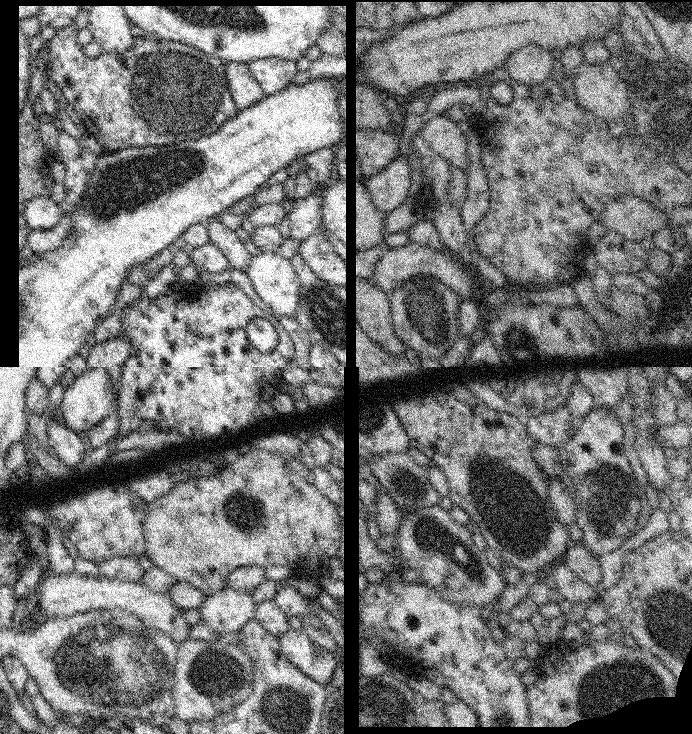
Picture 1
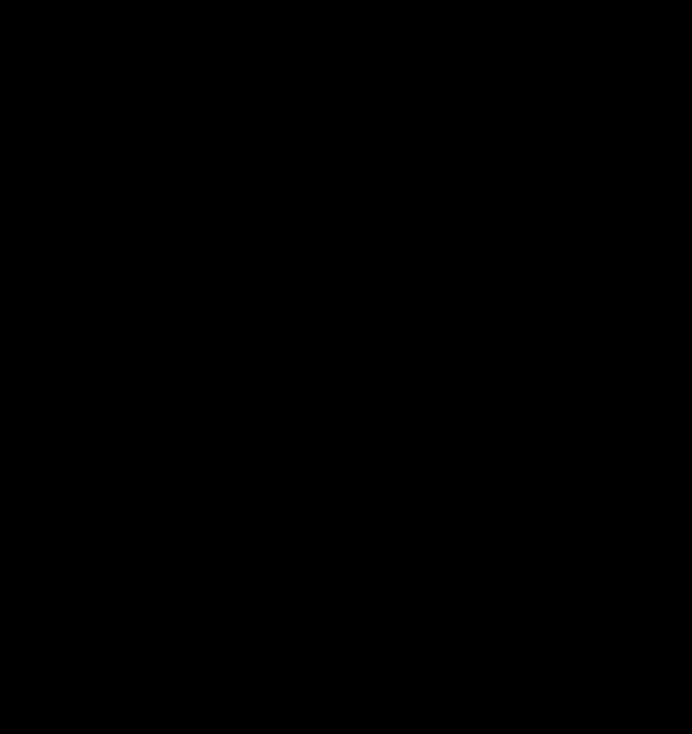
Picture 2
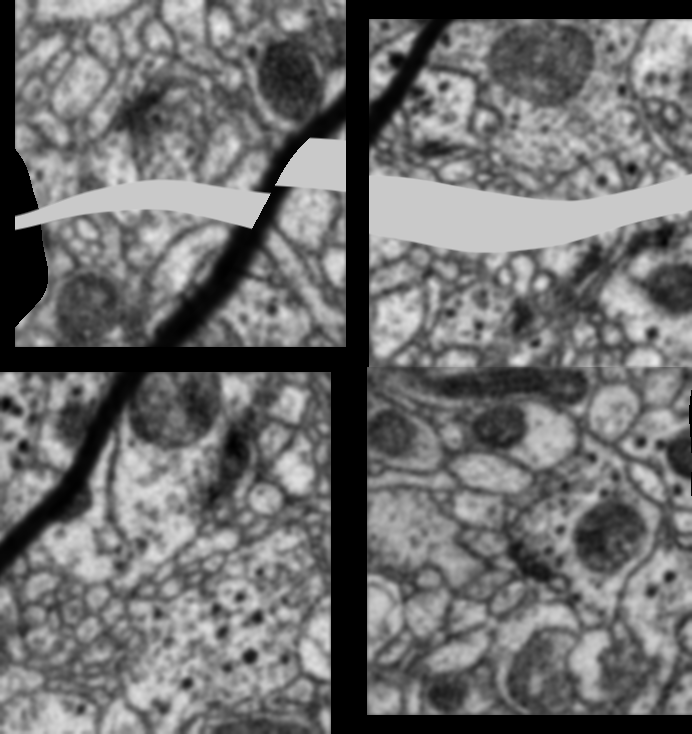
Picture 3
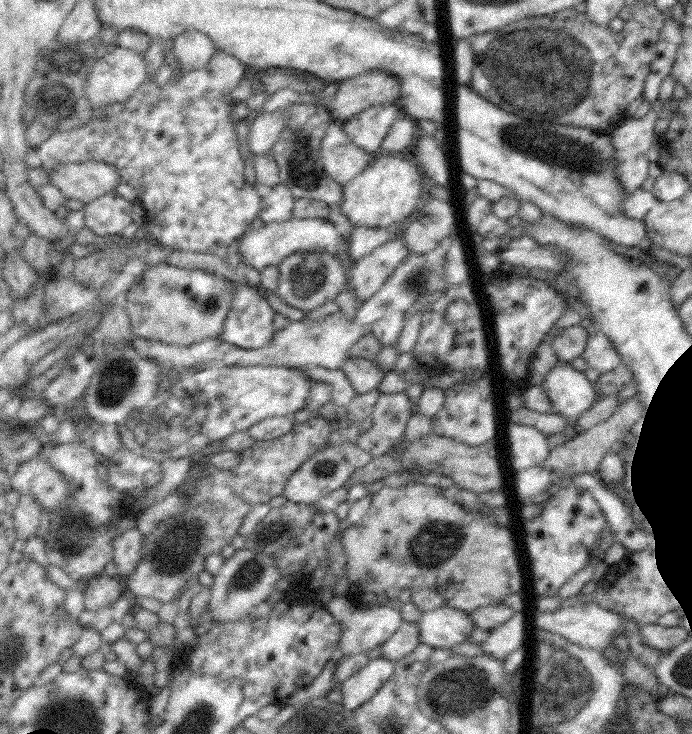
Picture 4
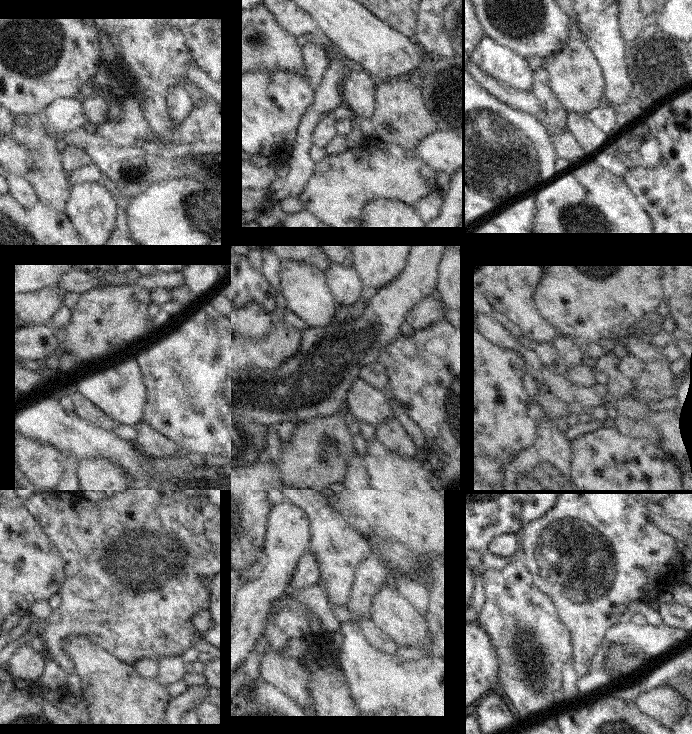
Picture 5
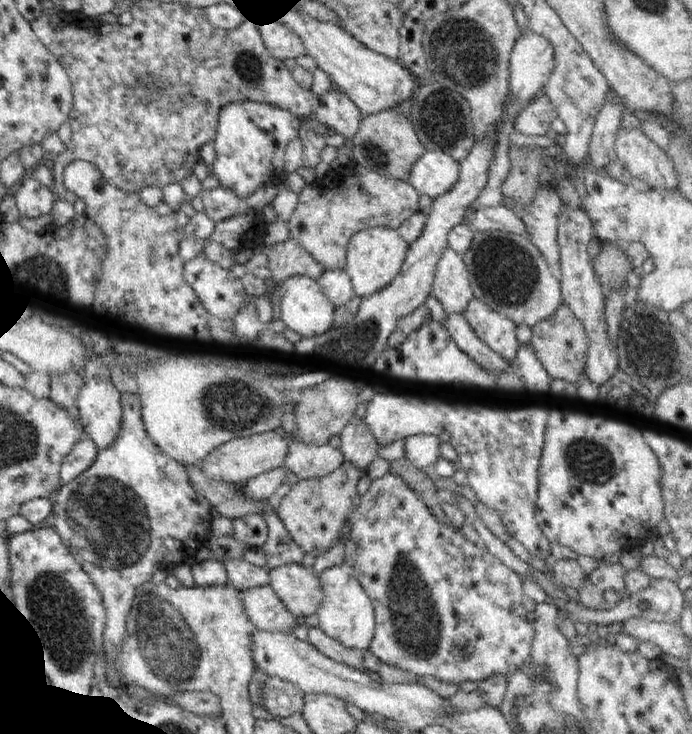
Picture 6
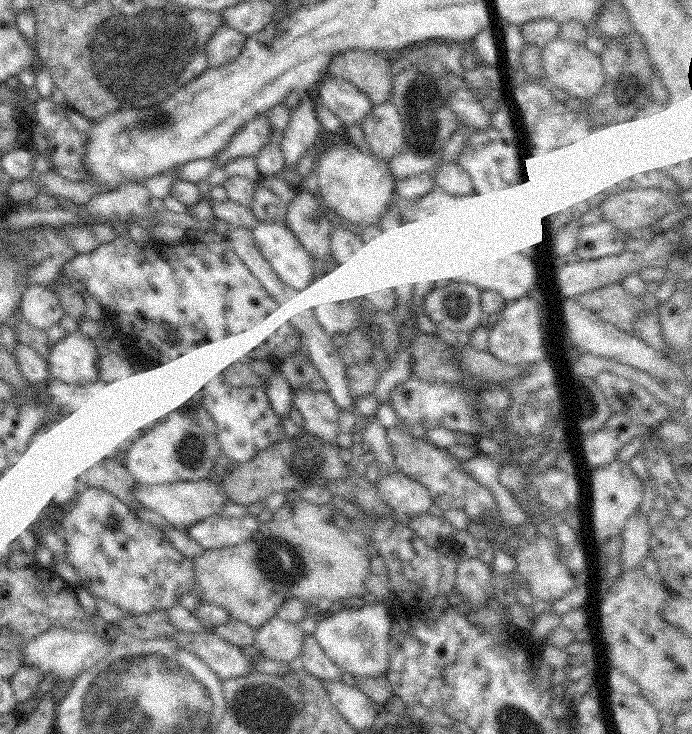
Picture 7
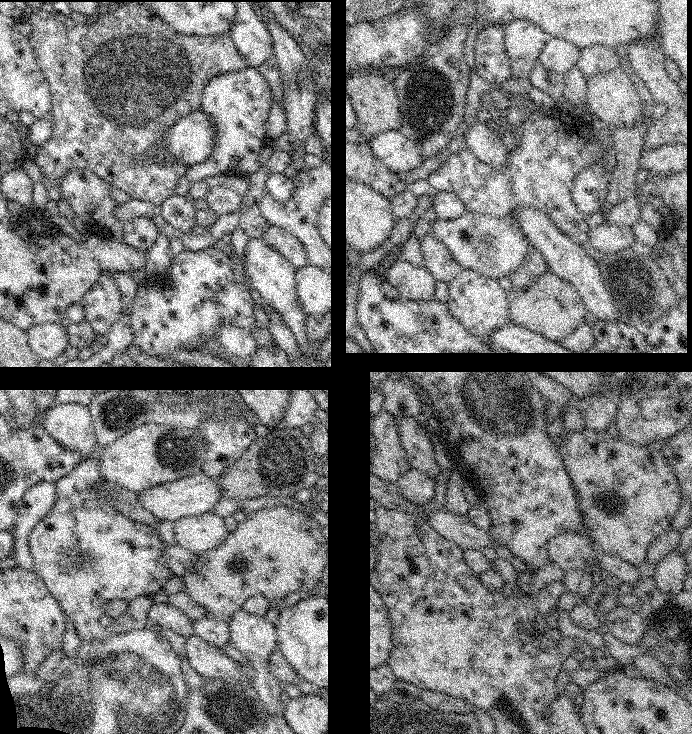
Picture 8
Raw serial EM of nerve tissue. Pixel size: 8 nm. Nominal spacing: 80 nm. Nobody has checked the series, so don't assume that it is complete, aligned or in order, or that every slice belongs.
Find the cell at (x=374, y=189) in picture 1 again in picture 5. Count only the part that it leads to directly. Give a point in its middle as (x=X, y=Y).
(x=444, y=151)

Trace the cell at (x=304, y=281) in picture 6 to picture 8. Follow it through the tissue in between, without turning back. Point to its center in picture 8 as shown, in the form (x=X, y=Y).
(x=272, y=275)

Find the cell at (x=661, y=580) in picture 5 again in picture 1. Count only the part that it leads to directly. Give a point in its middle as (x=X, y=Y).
(x=99, y=519)

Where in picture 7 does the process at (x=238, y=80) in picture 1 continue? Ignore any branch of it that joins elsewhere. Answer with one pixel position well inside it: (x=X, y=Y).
(x=225, y=46)

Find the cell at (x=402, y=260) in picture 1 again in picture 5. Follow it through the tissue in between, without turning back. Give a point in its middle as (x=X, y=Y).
(x=514, y=11)

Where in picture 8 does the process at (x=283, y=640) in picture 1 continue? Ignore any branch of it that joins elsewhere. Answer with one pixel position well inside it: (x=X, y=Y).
(x=310, y=716)

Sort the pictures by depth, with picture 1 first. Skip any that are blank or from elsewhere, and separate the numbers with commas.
1, 4, 7, 8, 3, 5, 6

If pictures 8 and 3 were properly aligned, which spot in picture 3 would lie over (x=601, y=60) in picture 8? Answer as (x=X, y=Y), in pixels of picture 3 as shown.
(x=102, y=34)

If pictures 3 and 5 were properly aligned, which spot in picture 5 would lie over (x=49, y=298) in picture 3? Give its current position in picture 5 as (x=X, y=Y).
(x=689, y=57)

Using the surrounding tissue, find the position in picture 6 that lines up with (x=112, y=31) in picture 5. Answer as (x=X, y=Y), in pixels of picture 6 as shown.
(x=111, y=279)

